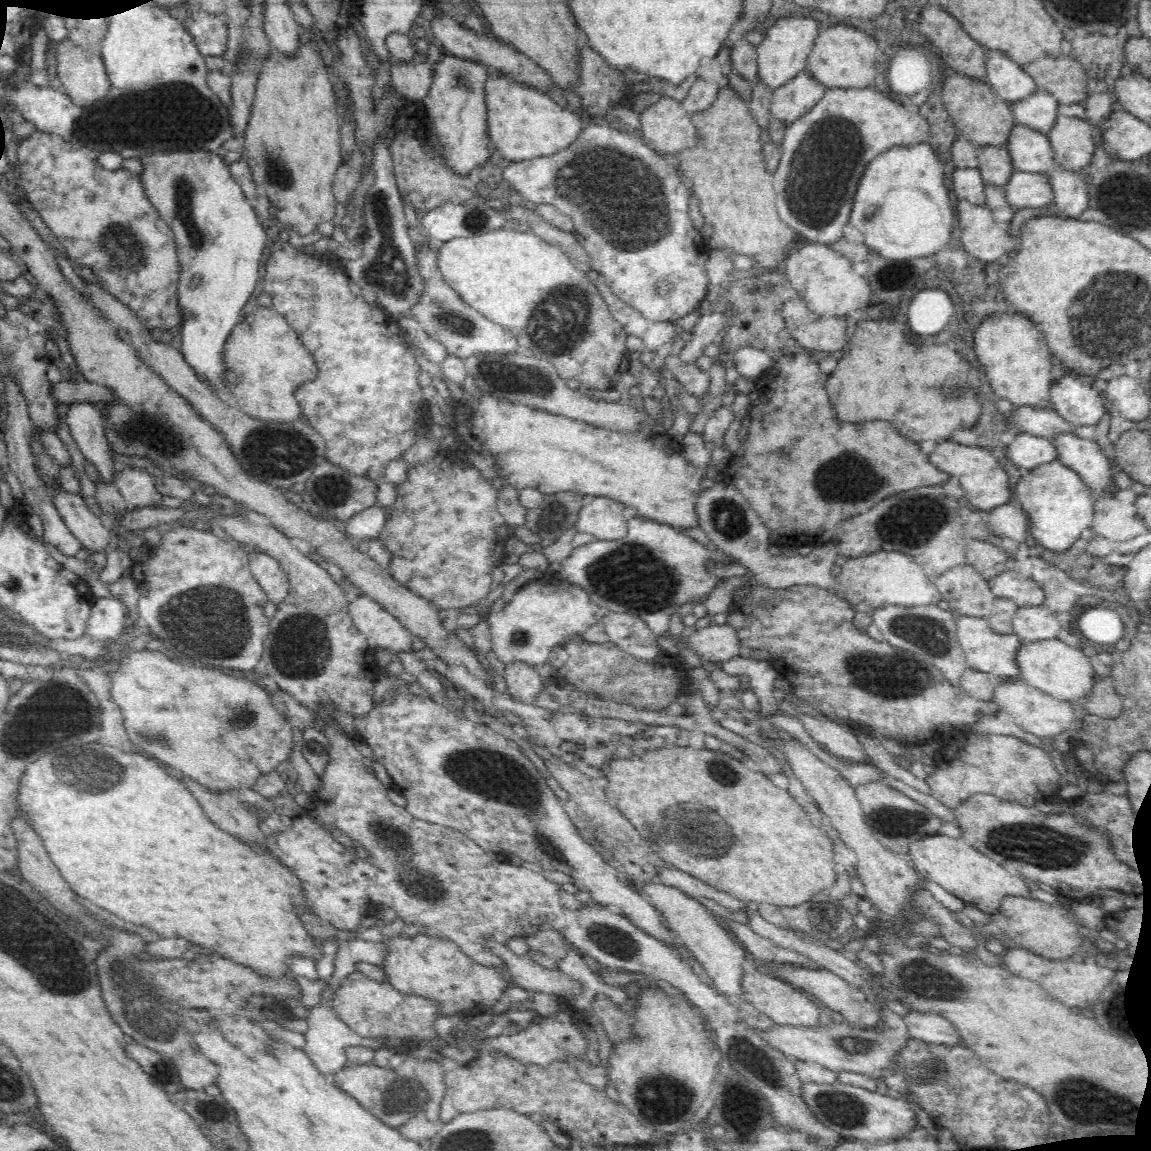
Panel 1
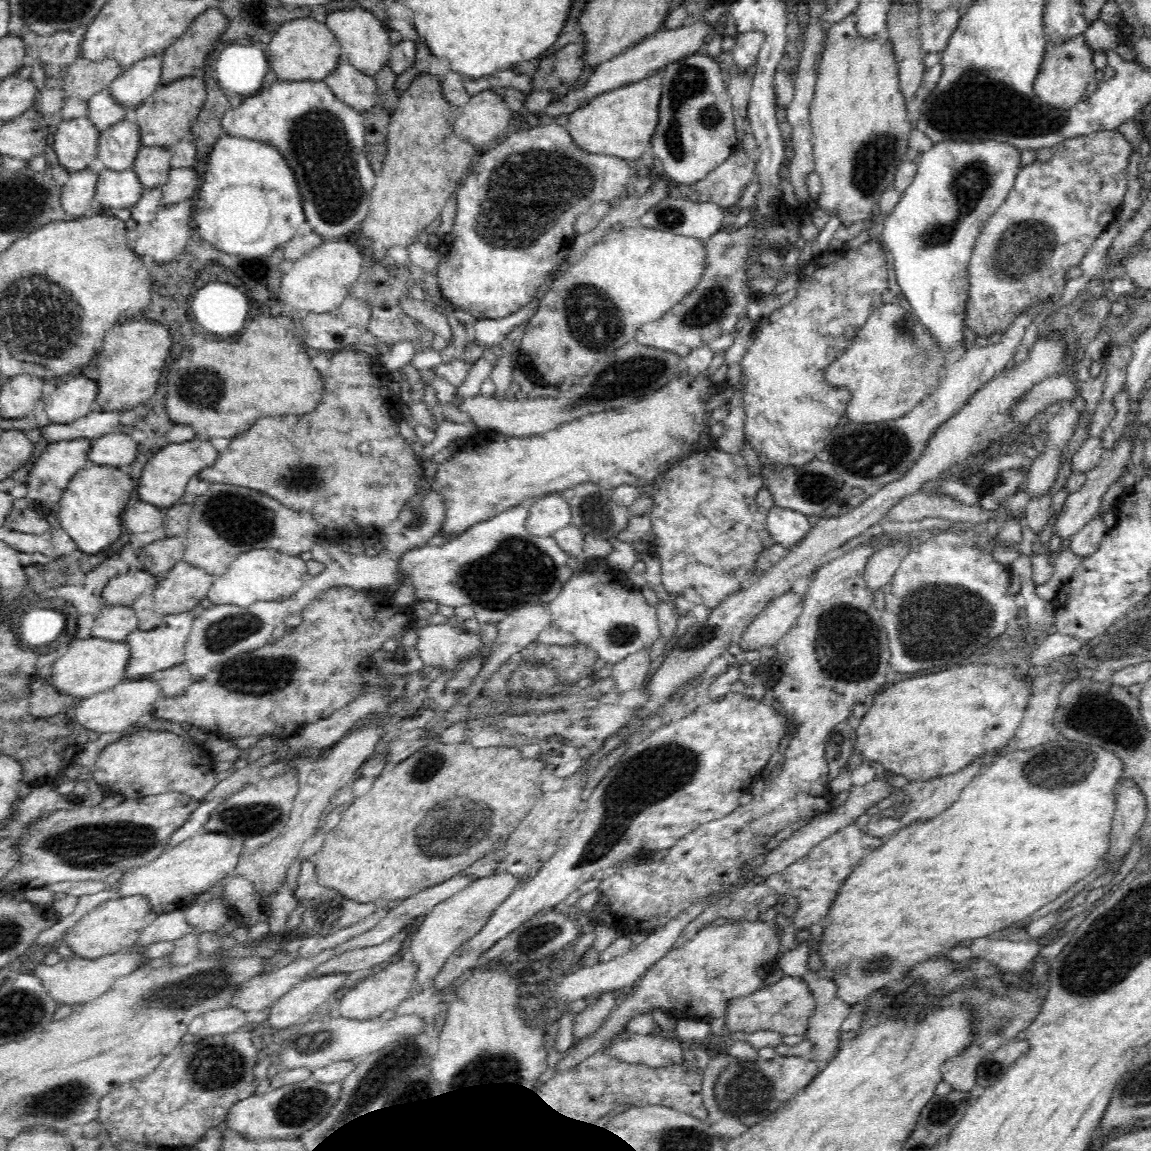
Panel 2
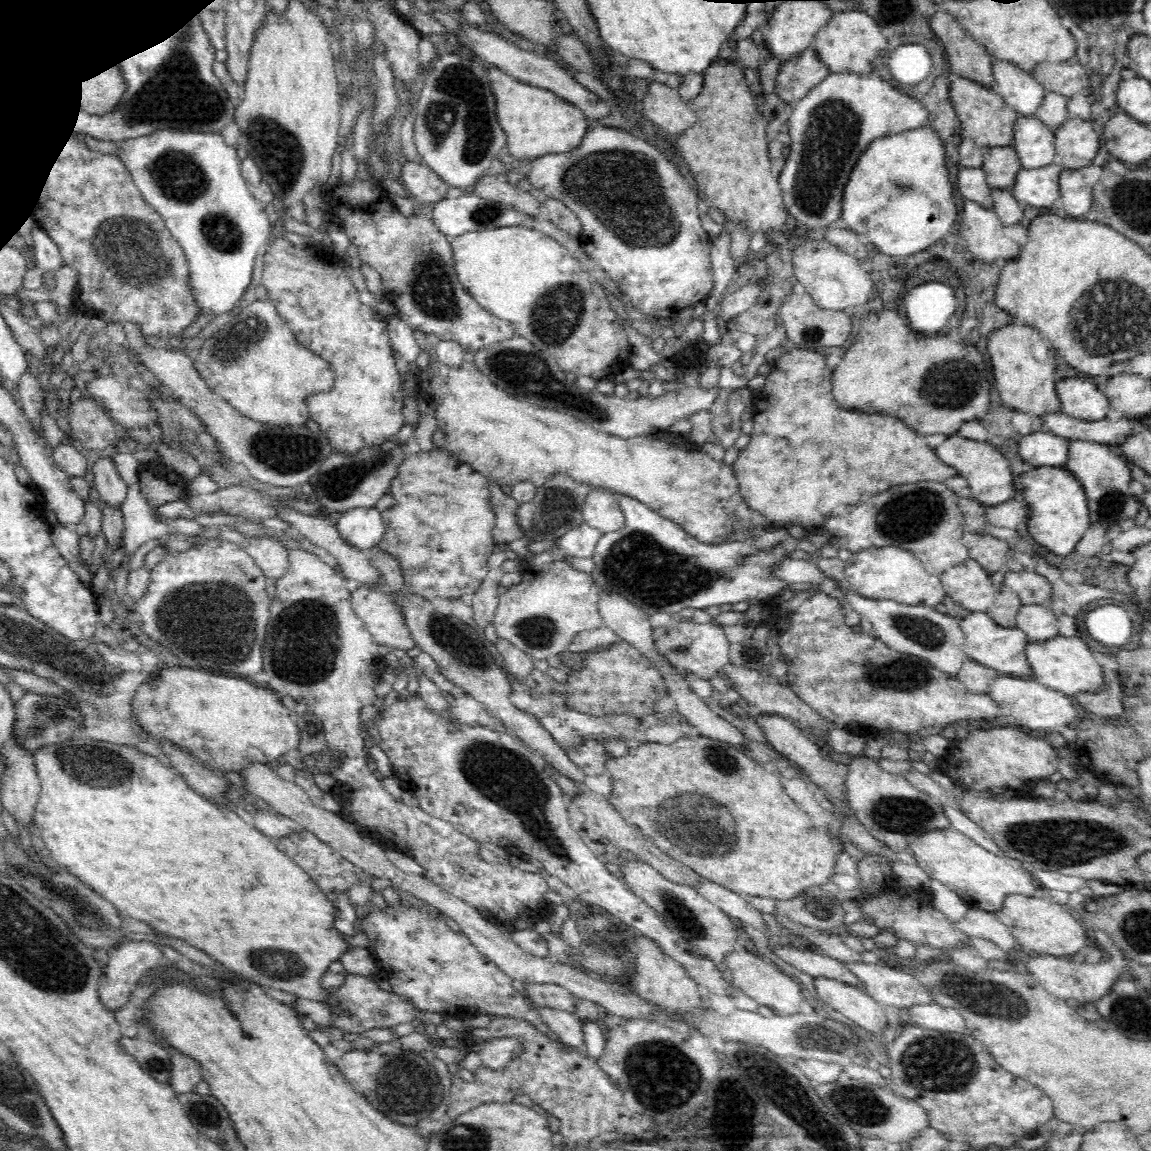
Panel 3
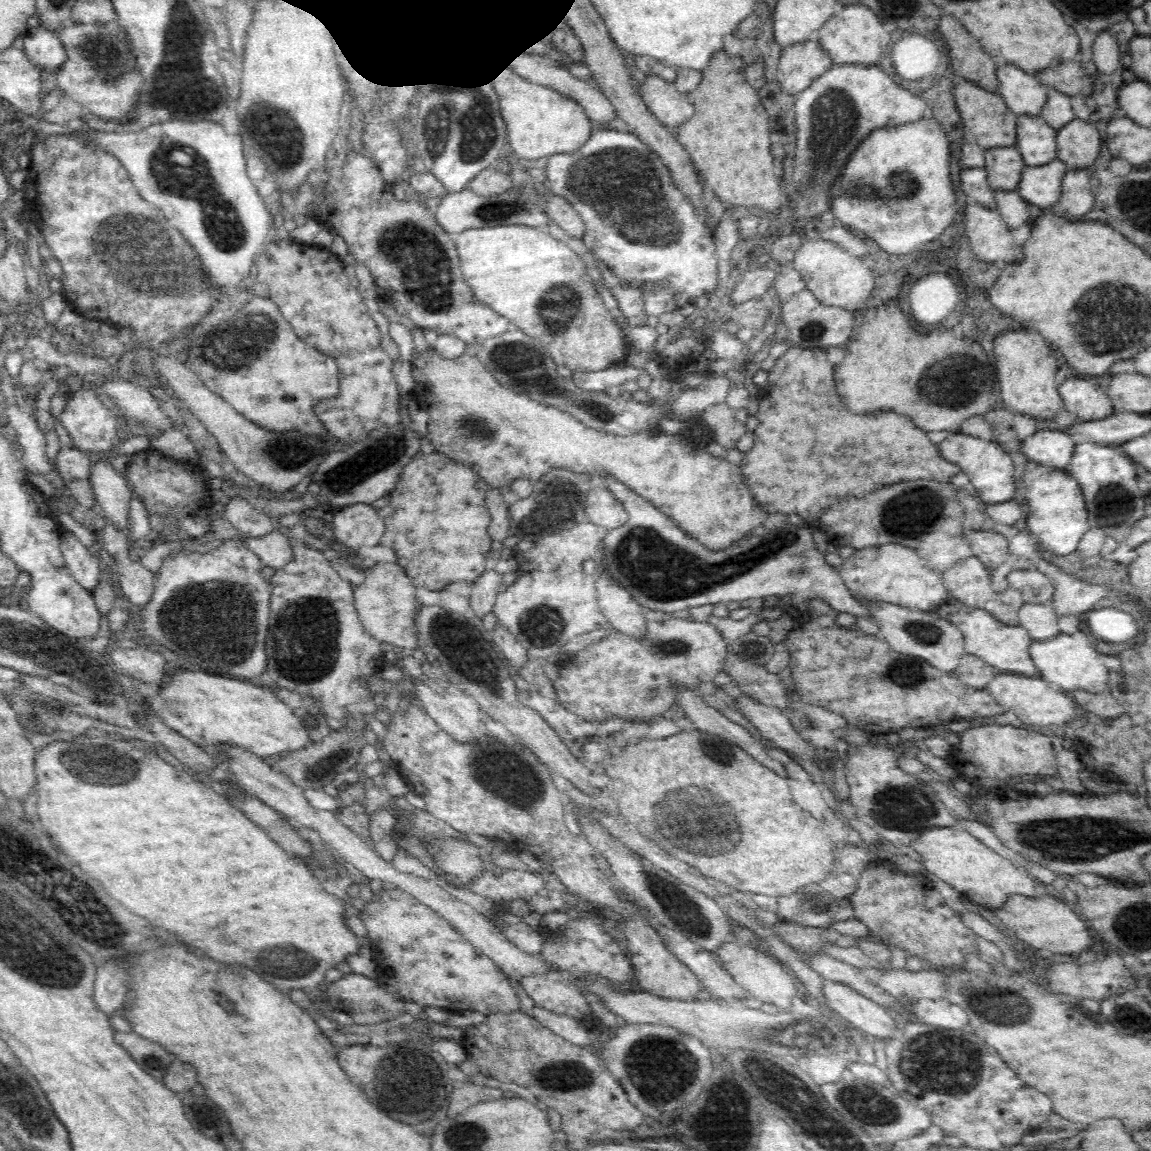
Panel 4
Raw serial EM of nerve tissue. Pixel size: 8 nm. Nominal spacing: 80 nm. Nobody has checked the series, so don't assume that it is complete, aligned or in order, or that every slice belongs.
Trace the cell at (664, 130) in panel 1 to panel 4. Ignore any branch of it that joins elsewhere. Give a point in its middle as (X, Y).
(665, 101)

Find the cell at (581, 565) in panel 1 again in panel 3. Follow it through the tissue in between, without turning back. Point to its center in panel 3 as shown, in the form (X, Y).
(656, 565)

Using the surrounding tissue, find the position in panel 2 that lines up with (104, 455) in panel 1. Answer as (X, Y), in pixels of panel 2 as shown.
(1046, 455)

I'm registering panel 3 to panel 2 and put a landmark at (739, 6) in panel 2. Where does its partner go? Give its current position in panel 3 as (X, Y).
(411, 6)

